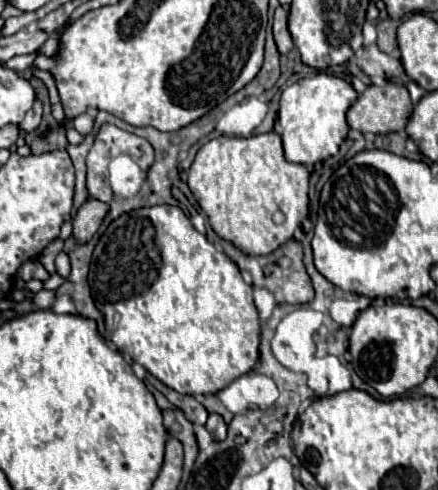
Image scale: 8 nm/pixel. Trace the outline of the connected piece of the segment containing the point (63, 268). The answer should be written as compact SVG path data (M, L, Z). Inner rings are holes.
M63 251L56 258L56 270L65 279L70 274L70 260L68 255Z

